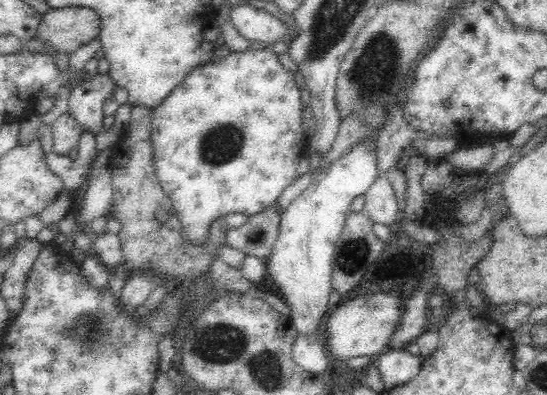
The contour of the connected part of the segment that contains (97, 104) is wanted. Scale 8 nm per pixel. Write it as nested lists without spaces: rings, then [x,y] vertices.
[[[95,74],[83,80],[69,95],[69,111],[75,121],[89,133],[101,133],[103,129],[104,104],[116,88],[114,79],[107,74]]]

